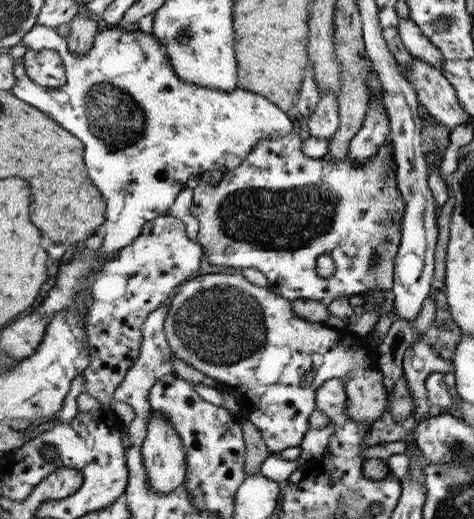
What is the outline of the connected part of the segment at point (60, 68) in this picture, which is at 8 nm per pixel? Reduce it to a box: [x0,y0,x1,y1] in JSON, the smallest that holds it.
[27,49,68,87]

